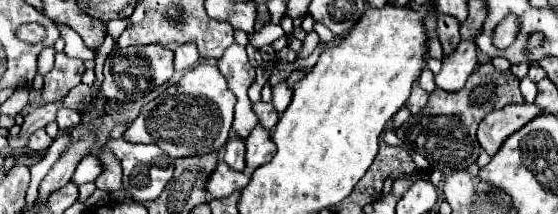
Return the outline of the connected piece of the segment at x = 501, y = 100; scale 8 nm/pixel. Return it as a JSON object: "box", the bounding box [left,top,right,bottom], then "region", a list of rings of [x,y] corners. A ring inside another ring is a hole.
{"box":[395,62,525,176],"region":[[[485,62],[479,66],[479,70],[475,70],[469,76],[467,84],[461,90],[457,92],[445,92],[441,88],[433,90],[427,106],[419,114],[411,116],[403,126],[399,126],[395,134],[403,140],[403,144],[409,150],[425,156],[433,170],[441,170],[447,176],[449,172],[465,170],[477,160],[481,146],[477,142],[475,130],[491,110],[523,102],[525,100],[519,92],[519,78],[513,76],[511,72],[499,72],[491,66],[491,62]]]}

